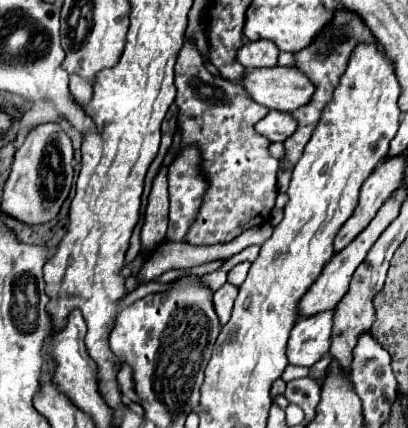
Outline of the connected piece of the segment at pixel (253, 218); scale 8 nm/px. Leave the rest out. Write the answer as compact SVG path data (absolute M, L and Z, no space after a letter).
M184 37L182 49L178 53L176 61L176 105L180 109L178 113L178 125L182 129L182 143L180 147L186 147L190 143L196 143L202 151L202 165L204 173L208 177L208 191L206 191L206 201L202 203L198 211L198 219L194 227L190 229L188 243L192 245L214 245L214 243L228 243L236 239L242 231L262 225L268 222L272 209L274 208L274 199L276 199L276 173L278 173L278 161L268 155L268 139L262 139L254 131L254 123L262 119L268 109L254 103L250 95L240 87L240 83L228 81L228 79L216 79L212 73L206 71L202 63L202 55L196 49L196 41L190 37Z

